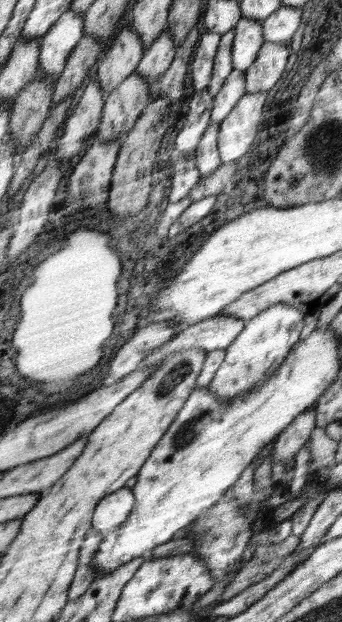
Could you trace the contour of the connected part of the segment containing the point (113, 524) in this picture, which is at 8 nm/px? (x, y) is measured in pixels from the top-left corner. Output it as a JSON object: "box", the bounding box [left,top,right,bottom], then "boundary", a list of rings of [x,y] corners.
{"box":[91,488,135,535],"boundary":[[[128,488],[110,494],[95,509],[91,527],[101,535],[114,533],[131,515],[135,494]]]}

